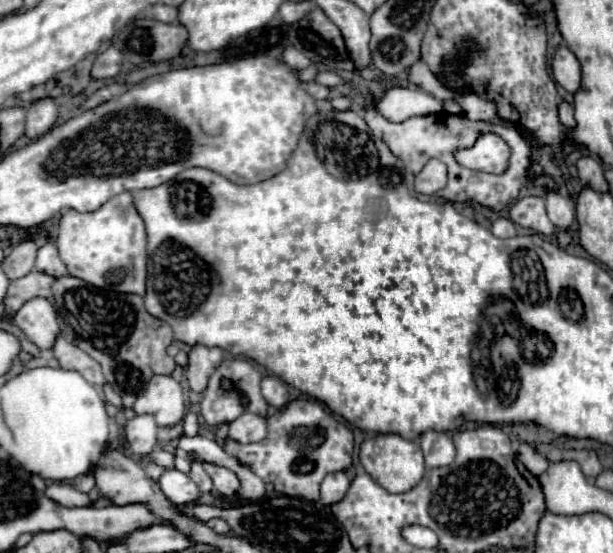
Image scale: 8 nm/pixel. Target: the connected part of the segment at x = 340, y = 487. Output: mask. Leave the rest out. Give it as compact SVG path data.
M343 471L329 473L329 477L325 477L325 481L321 483L321 503L325 505L337 503L345 497L347 491L349 491L349 477Z

